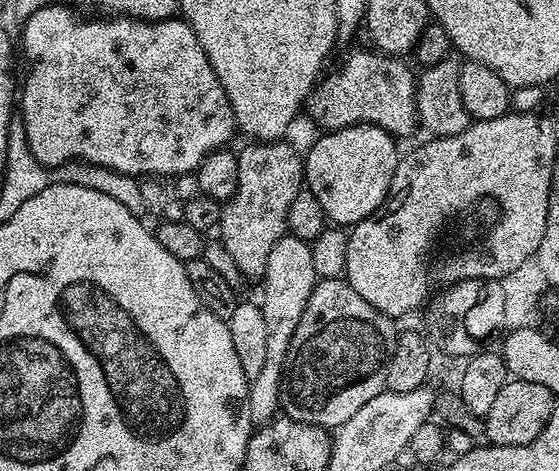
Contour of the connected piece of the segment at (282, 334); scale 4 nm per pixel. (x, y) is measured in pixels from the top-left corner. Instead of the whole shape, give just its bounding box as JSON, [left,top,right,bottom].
[247,235,317,426]

